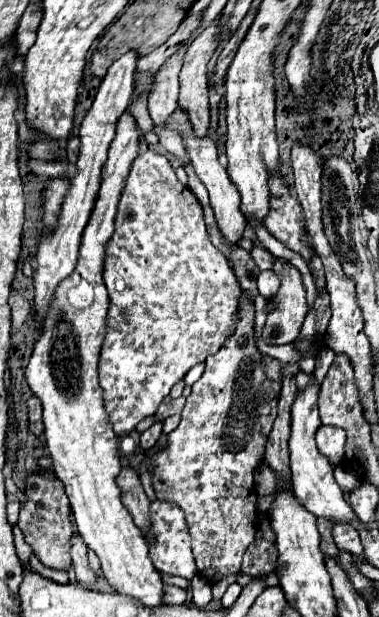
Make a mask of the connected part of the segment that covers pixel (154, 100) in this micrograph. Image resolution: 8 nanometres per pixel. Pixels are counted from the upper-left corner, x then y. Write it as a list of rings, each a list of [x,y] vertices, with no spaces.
[[[189,45],[179,47],[179,51],[163,63],[163,67],[157,71],[153,89],[149,93],[149,113],[155,125],[165,127],[165,119],[169,113],[177,109],[177,95],[179,95],[179,71],[183,63],[183,55]]]

